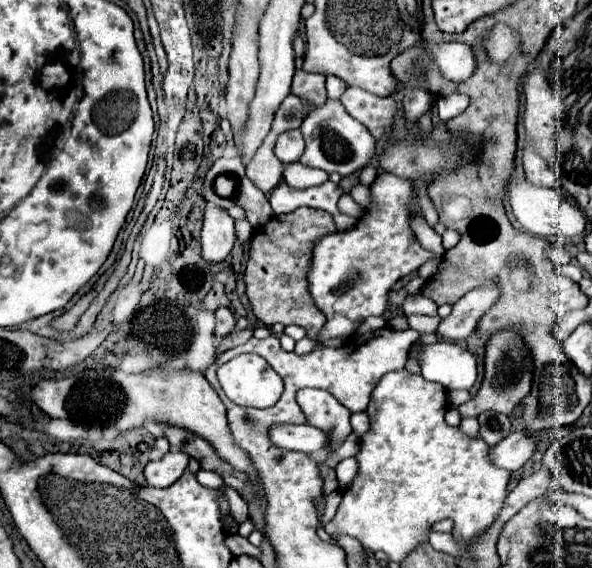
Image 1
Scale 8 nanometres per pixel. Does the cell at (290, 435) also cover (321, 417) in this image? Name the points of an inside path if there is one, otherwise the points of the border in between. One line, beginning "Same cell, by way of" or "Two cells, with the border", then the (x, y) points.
Two cells, with the border (307, 423), (311, 424), (312, 426), (315, 426), (316, 428), (324, 429), (324, 432), (327, 432), (331, 436), (331, 444), (327, 451)

